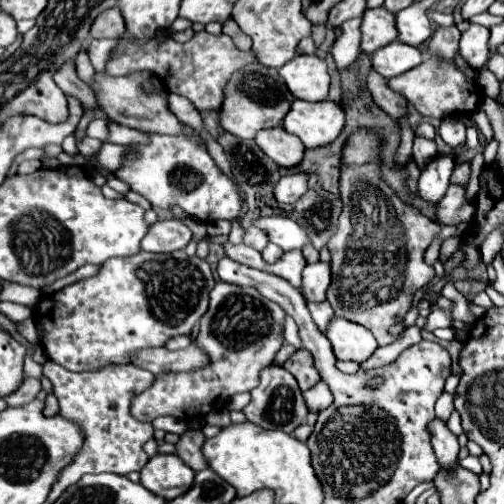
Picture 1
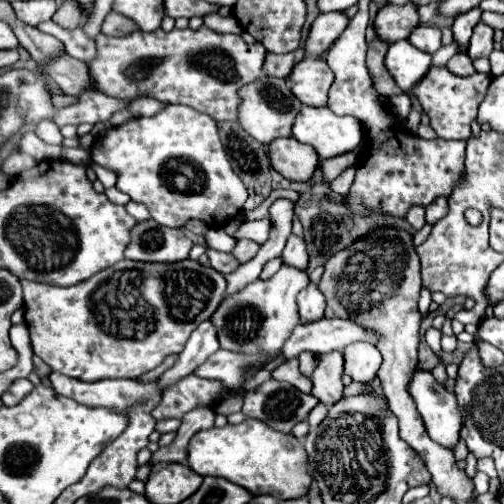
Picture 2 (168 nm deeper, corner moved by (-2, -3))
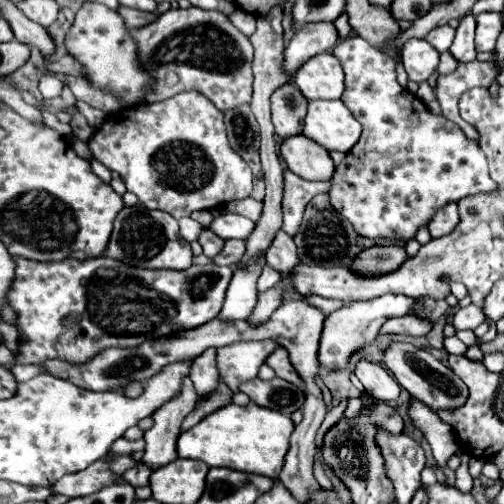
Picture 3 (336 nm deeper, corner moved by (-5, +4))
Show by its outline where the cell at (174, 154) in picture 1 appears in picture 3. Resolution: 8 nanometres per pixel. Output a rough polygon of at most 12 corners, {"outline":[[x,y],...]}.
{"outline":[[196,91],[112,113],[94,159],[174,219],[252,171]]}

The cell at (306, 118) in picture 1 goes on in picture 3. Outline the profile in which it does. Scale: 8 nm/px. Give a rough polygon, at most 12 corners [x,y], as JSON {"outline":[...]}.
{"outline":[[340,99],[308,103],[302,133],[348,153],[360,123]]}

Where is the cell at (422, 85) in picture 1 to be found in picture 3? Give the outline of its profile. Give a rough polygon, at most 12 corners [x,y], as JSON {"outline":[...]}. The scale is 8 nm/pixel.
{"outline":[[494,61],[460,63],[434,87],[442,115],[468,139],[472,129],[458,115],[458,99],[472,87],[490,87],[500,69]]}

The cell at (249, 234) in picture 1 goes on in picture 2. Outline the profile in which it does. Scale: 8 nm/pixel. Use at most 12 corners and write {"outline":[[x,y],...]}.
{"outline":[[237,240],[233,256],[239,264],[259,250],[253,240]]}

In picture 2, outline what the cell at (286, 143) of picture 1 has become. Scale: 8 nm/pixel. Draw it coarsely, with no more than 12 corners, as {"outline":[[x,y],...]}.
{"outline":[[293,136],[273,140],[271,166],[293,182],[307,182],[317,152]]}

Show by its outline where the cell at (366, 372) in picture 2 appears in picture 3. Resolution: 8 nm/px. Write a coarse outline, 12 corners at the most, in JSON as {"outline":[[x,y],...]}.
{"outline":[[360,359],[354,375],[378,401],[394,401],[400,385],[378,363]]}

